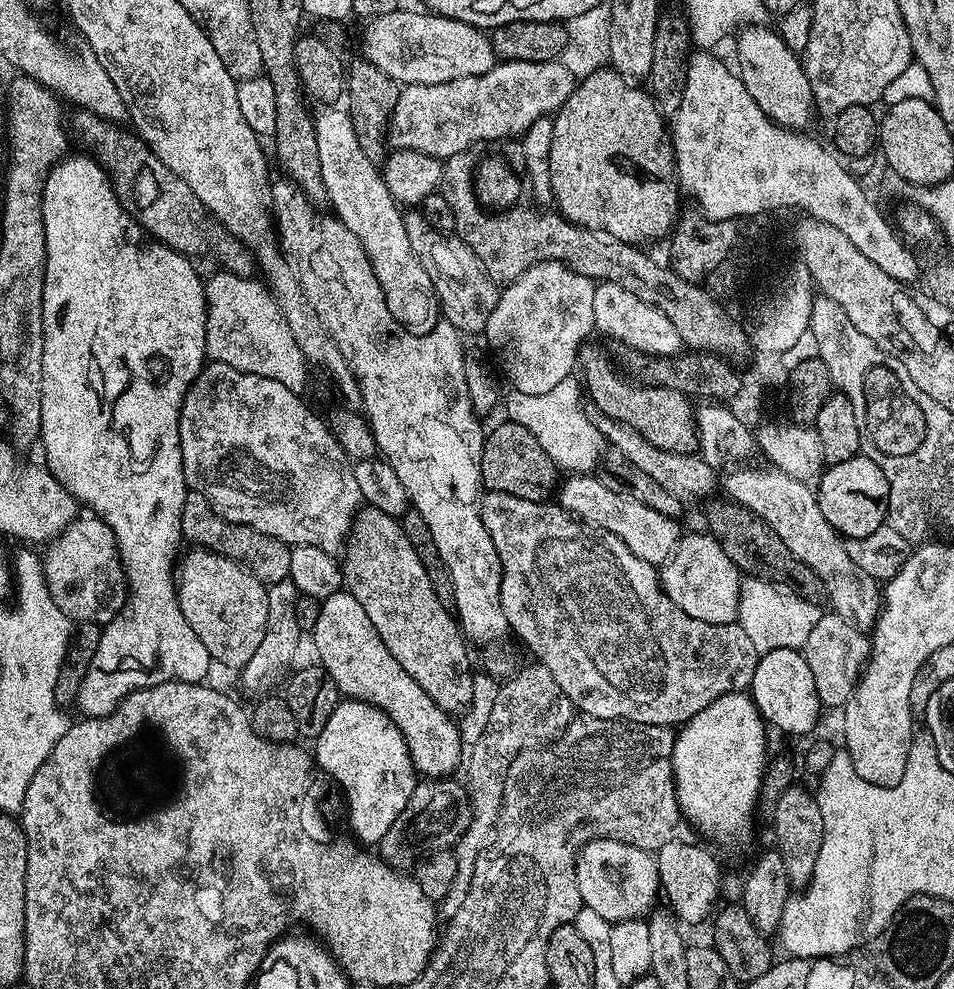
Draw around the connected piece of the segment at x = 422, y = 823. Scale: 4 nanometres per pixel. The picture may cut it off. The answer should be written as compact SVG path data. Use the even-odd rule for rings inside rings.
M424 778L414 786L406 810L394 818L394 826L380 839L378 855L394 868L408 870L429 852L451 849L472 826L472 808L468 789L456 778Z

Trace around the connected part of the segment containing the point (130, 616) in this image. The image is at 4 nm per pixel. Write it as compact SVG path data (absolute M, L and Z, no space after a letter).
M65 155L44 179L42 194L42 222L46 234L46 266L44 267L44 293L42 294L42 326L44 327L44 349L42 350L42 426L39 443L44 444L44 460L49 474L65 488L89 513L95 514L110 526L120 549L120 561L124 563L124 577L128 580L128 601L123 610L108 624L103 625L101 641L94 651L93 660L82 678L75 703L80 706L85 717L108 716L130 694L143 688L165 684L168 680L181 680L183 684L198 684L207 681L208 671L214 668L212 655L202 646L202 638L190 630L190 622L180 609L176 597L178 583L178 553L181 551L182 537L180 519L184 505L184 471L182 470L182 446L180 445L180 411L188 388L204 369L208 351L206 350L206 294L205 281L200 280L191 259L182 253L167 248L160 240L153 240L139 222L132 219L118 202L116 192L108 180L104 168L91 155Z

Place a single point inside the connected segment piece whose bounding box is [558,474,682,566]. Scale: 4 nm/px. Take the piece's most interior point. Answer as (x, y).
(652, 536)

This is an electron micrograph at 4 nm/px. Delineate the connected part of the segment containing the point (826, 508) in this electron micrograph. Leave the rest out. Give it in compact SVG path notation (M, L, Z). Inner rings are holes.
M861 454L846 458L846 462L829 464L823 470L825 472L820 476L820 485L814 488L818 506L822 508L823 517L830 522L830 526L836 528L841 537L864 538L886 523L890 486L878 462Z

